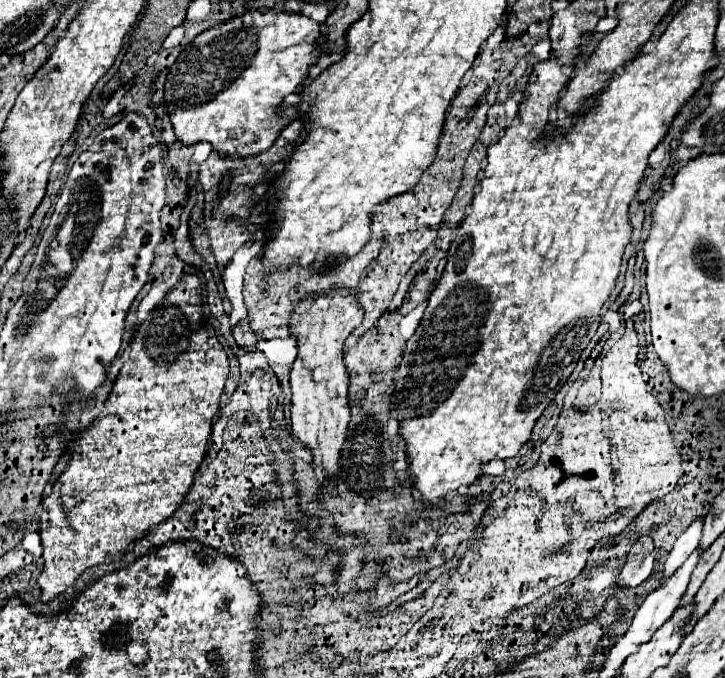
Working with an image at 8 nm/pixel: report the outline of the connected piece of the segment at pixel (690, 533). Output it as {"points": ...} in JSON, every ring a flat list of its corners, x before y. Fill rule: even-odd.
{"points":[[696,520,696,522,692,522,692,526,676,540,676,544,674,544,674,548,670,550,670,554,666,556,666,562,664,562,664,572,662,572,662,584,664,584,664,580,668,580,682,564,684,564,684,560,696,550,696,546,698,546,698,540,700,540,700,536,702,536,702,520]]}

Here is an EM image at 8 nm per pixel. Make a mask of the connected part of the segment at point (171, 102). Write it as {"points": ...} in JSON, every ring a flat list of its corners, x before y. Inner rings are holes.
{"points":[[260,8,198,34,182,50,166,78,166,108,180,142,210,142,224,156,252,156,268,150,280,130,294,120,282,118,278,108,288,94,298,92,298,86,310,74,310,66,318,62,314,58,314,42,320,38,320,26,304,14]]}

